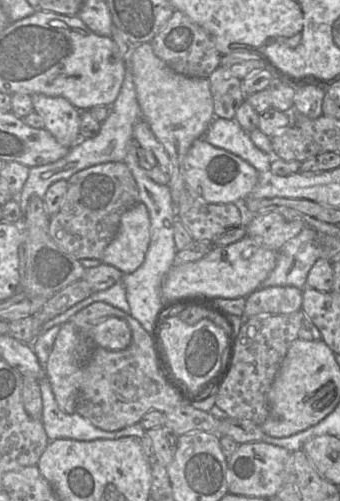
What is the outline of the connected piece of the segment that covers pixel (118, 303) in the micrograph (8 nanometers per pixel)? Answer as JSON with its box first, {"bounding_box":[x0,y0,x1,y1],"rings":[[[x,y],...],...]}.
{"bounding_box":[40,280,131,332],"rings":[[[119,280],[110,288],[93,293],[91,296],[87,297],[86,299],[70,307],[64,313],[57,315],[56,317],[45,322],[41,326],[40,332],[46,332],[48,329],[50,329],[53,326],[61,325],[67,322],[77,312],[91,305],[94,302],[108,303],[114,307],[121,309],[126,314],[131,315],[131,310],[130,310],[130,307],[126,298],[125,287],[122,281]]]}

